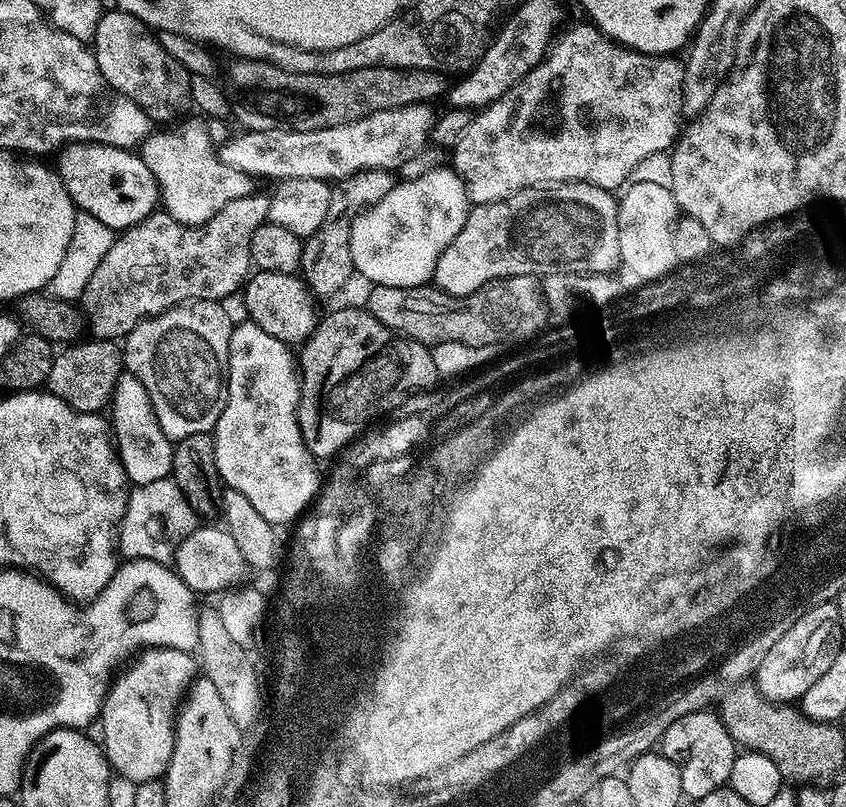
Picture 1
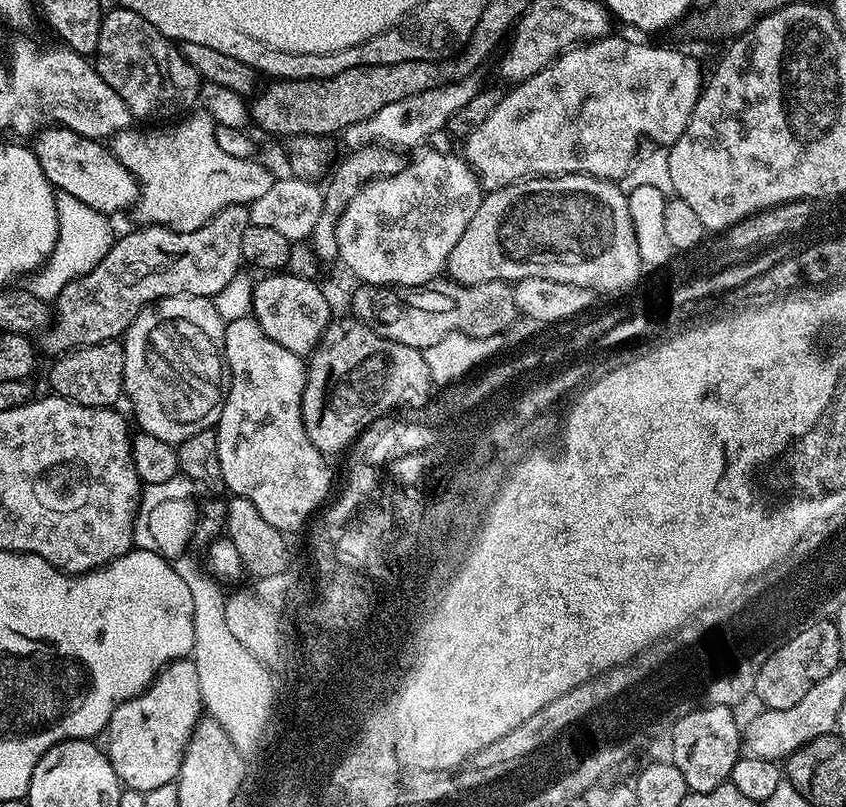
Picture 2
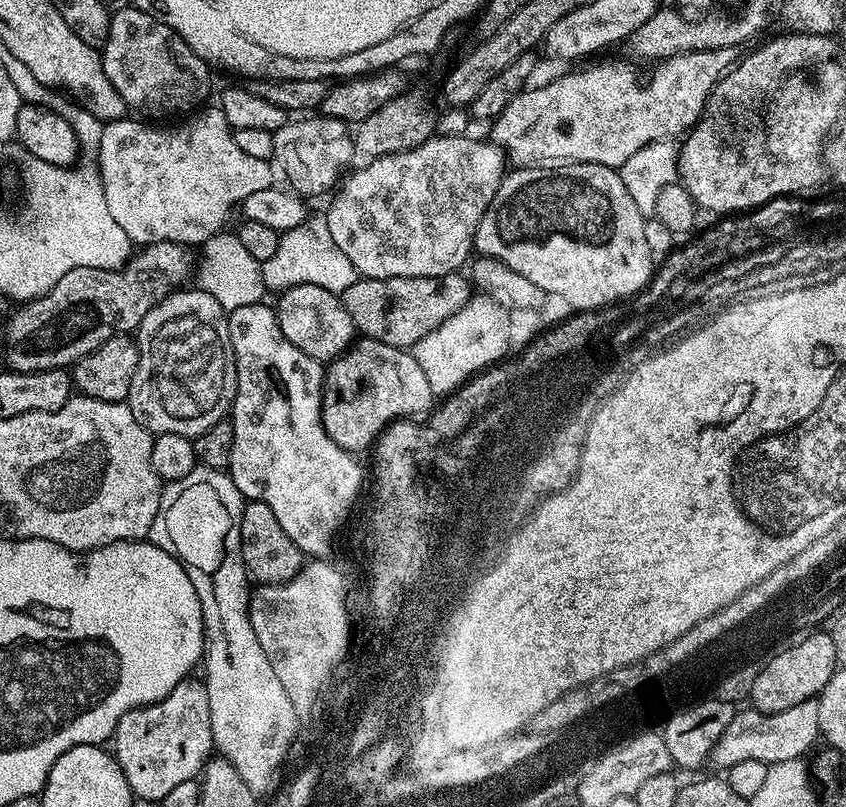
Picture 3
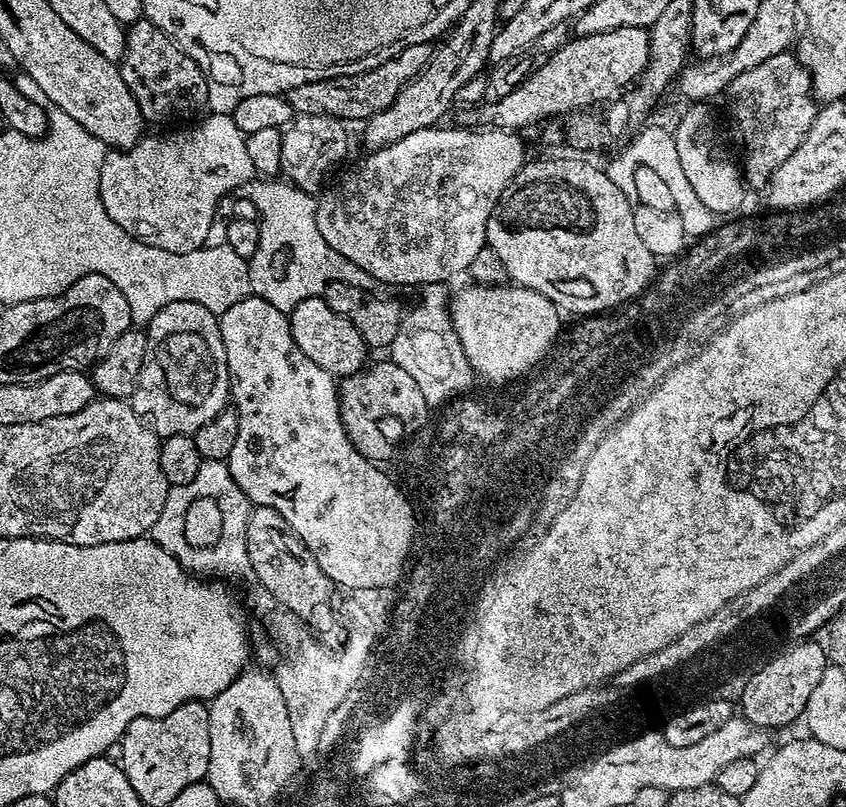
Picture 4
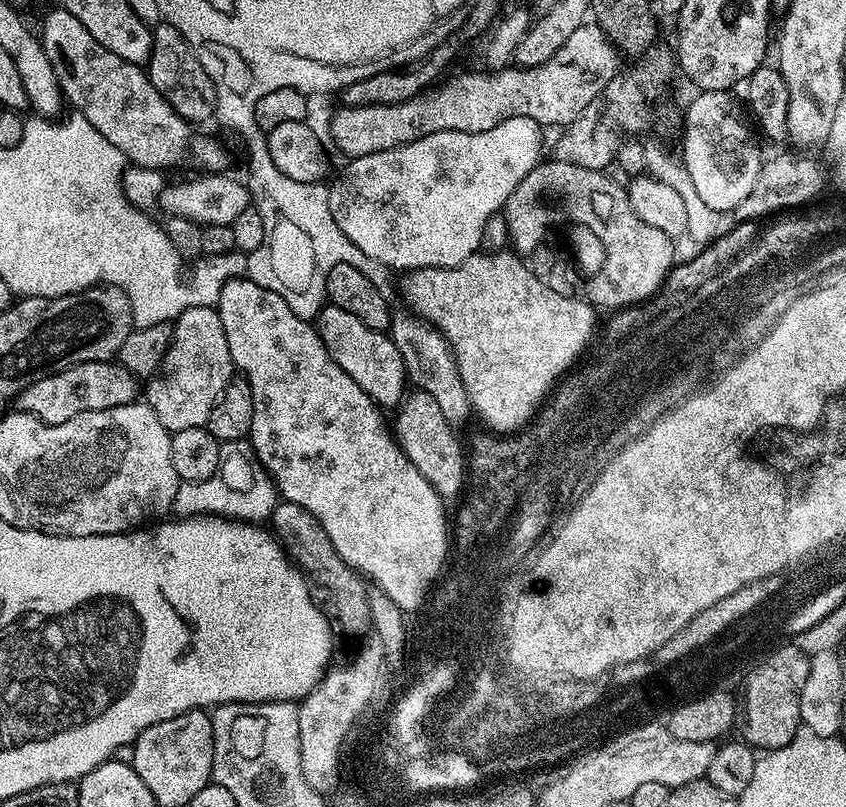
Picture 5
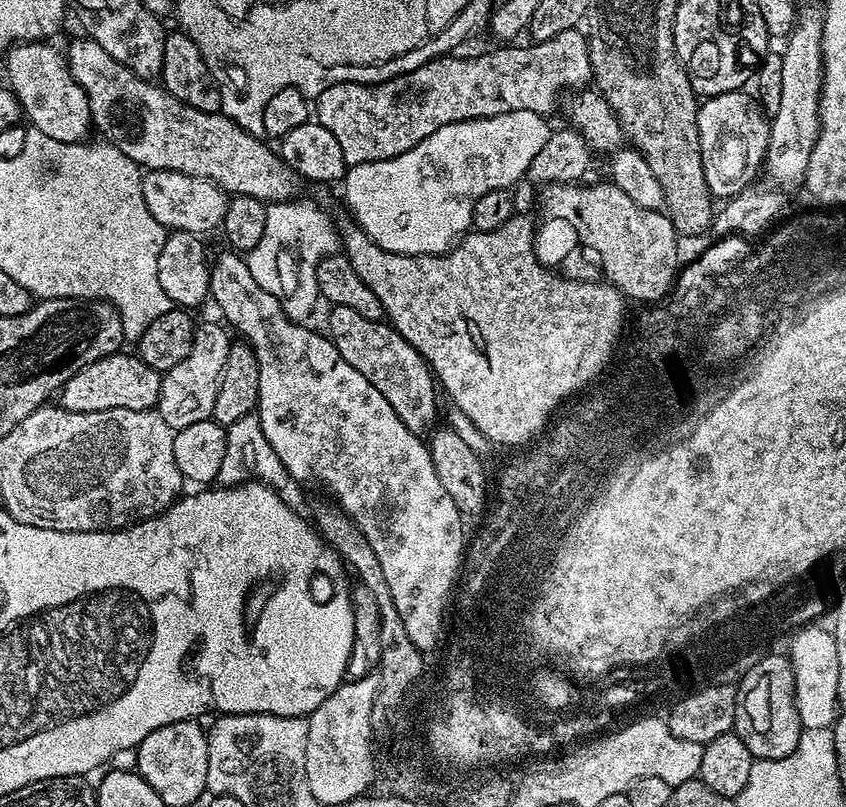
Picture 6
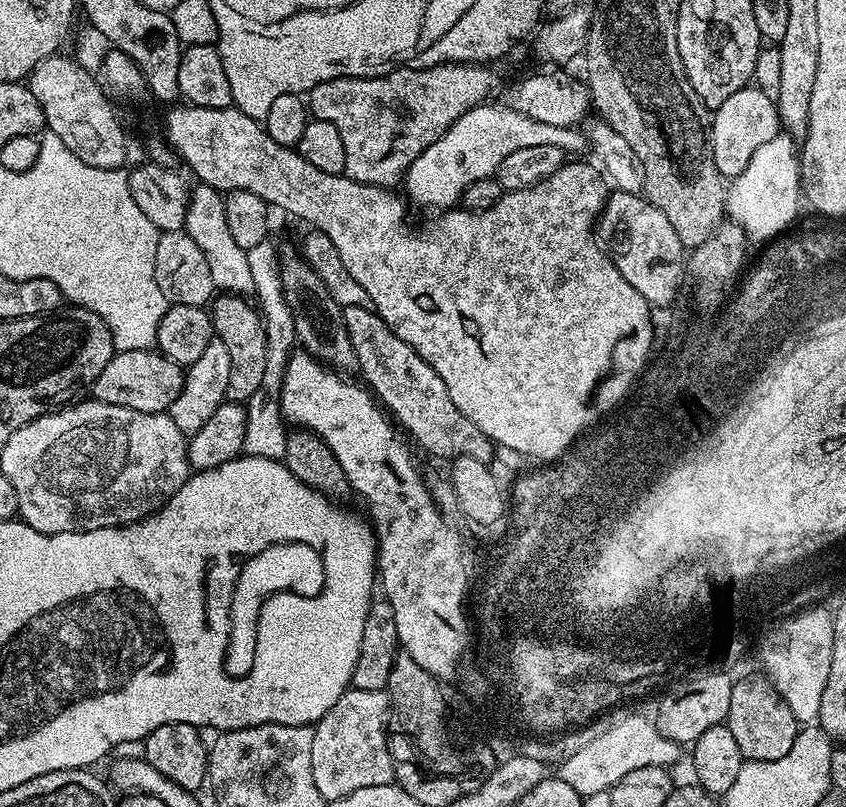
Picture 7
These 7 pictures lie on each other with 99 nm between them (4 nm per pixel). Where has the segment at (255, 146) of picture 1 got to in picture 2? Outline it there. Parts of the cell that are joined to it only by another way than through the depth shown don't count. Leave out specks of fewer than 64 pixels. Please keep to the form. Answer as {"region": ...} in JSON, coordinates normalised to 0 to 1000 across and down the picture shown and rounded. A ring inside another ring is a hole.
{"region":[[[561,93],[546,97],[541,102],[532,102],[527,107],[518,107],[513,112],[504,112],[500,116],[489,116],[489,121],[475,121],[475,126],[461,126],[453,136],[447,136],[436,149],[429,149],[427,154],[420,154],[408,159],[404,172],[416,186],[426,186],[431,182],[434,173],[450,173],[463,183],[492,183],[500,180],[508,171],[508,166],[524,164],[530,157],[532,146],[560,121],[570,108],[569,100],[563,100]]]}

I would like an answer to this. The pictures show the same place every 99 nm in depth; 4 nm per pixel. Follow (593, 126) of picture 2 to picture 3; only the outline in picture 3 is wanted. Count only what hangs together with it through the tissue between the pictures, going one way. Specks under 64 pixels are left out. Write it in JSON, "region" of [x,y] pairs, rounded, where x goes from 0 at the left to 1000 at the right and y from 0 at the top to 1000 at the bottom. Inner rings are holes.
{"region":[[[869,58],[856,61],[825,62],[824,64],[807,64],[805,69],[793,69],[790,74],[779,76],[774,81],[772,89],[755,89],[751,84],[751,78],[741,79],[738,74],[714,74],[710,79],[700,79],[696,84],[686,84],[682,89],[671,89],[668,94],[662,94],[658,99],[652,99],[649,104],[643,104],[639,109],[625,108],[623,112],[615,114],[603,126],[603,131],[598,131],[598,136],[593,136],[593,141],[580,150],[582,169],[580,177],[585,178],[592,188],[596,190],[599,202],[610,208],[628,208],[630,206],[661,206],[663,203],[710,203],[717,208],[733,209],[735,204],[749,191],[754,191],[754,186],[759,186],[759,181],[772,178],[774,173],[794,173],[810,167],[827,147],[832,140],[832,128],[837,124],[837,118],[844,112],[844,107],[851,100],[855,90],[859,89],[872,73],[872,64]]]}

